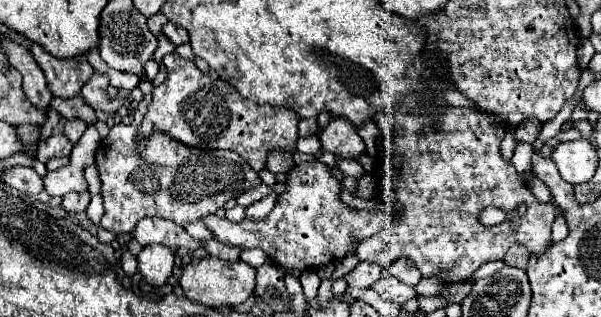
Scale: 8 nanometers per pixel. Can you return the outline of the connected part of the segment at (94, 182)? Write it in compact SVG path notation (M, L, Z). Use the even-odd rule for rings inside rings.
M90 165L90 167L86 167L86 169L84 169L84 173L86 173L86 181L88 181L88 191L90 191L92 195L100 193L100 177L98 177L96 167L94 167L94 165Z

